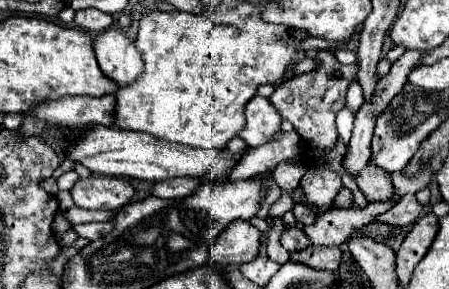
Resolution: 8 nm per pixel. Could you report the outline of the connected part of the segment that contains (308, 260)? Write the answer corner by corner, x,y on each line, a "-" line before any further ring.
308,247
304,251
290,253
290,261
302,263
306,267
314,267
318,271
338,271
342,253
338,247

